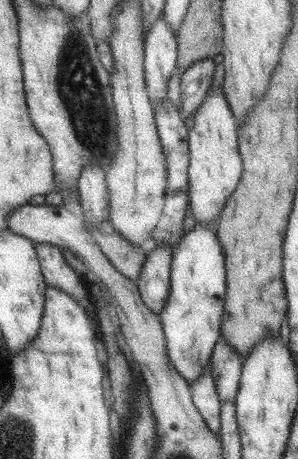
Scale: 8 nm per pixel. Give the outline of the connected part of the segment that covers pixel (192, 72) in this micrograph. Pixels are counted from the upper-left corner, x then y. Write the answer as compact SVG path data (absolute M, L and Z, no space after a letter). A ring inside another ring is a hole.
M208 57L194 61L182 72L181 104L184 120L189 114L196 112L207 97L208 89L213 84L216 66L214 57Z

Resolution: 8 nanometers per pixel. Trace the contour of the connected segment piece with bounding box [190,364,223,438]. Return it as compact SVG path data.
M211 364L207 366L204 374L190 384L194 404L199 413L204 417L208 428L220 438L221 430L221 406L220 397L216 392Z

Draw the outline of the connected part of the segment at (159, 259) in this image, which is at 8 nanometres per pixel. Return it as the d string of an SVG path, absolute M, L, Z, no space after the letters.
M156 245L147 255L136 283L144 304L158 314L170 296L172 253L176 246Z

